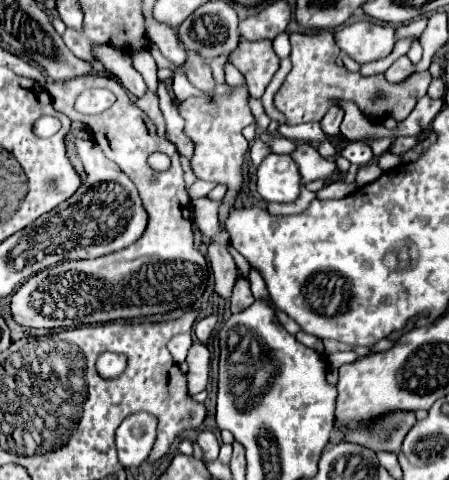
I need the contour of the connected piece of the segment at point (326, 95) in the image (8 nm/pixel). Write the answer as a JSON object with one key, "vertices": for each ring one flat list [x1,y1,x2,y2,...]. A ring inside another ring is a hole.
{"vertices":[[324,30,318,34,290,34,290,62,292,70,288,72,284,84,274,96,274,106,286,116,286,124,302,124,302,122,320,122,330,106,334,106,334,98,352,100,358,108,372,120,390,114,394,120,404,120,416,106,416,102,426,94,430,86,430,72,416,72,408,80,400,84,388,84,384,74,364,78,360,72,348,72,344,66,338,66,338,54,334,42,334,32]]}

